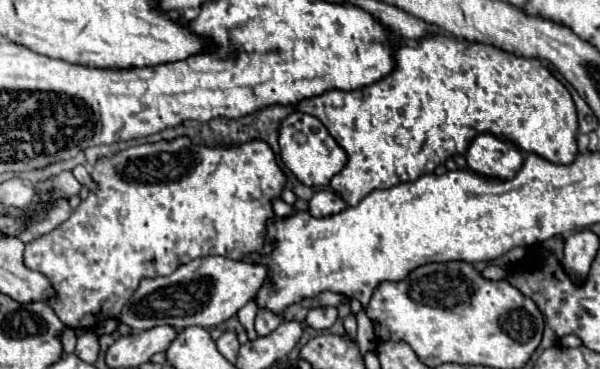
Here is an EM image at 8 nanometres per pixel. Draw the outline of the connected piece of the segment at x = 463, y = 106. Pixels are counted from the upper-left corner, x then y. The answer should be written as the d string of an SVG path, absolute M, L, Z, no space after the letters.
M437 33L437 35L427 35L423 39L417 41L415 47L409 47L409 45L403 45L403 47L397 47L393 51L393 57L395 57L395 69L379 79L377 83L373 85L367 85L367 87L361 87L361 89L355 89L355 91L339 91L339 89L333 89L333 91L327 91L323 95L317 95L317 97L309 97L309 99L303 99L297 103L297 111L301 113L307 113L307 115L313 115L317 117L325 127L327 131L331 131L333 139L337 141L337 145L345 151L347 155L347 163L345 167L331 179L331 187L335 189L335 193L347 203L347 205L357 205L363 197L367 197L371 191L375 189L391 189L399 183L407 183L407 181L415 181L417 177L421 175L427 175L431 171L435 171L437 165L445 163L451 155L463 155L469 147L469 143L473 141L473 137L477 137L479 133L493 133L493 135L499 135L503 139L509 139L513 141L521 151L525 153L537 153L553 163L569 163L573 161L573 157L577 155L577 113L575 113L575 103L571 99L571 93L567 91L567 87L545 67L545 63L541 59L525 59L525 57L517 57L513 53L507 53L503 49L497 49L493 45L485 45L485 43L469 43L465 39L457 39L453 35L443 35L443 33Z

